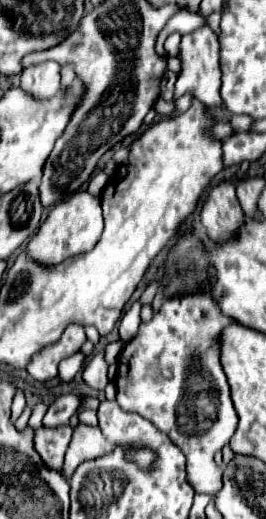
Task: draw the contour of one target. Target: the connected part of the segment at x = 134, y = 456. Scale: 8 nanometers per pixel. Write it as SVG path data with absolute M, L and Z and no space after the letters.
M129 448L127 452L125 452L125 458L129 460L129 462L133 462L137 468L141 468L141 470L151 470L151 466L153 466L153 462L157 460L155 458L157 454L153 452L153 450L149 450L149 448Z

